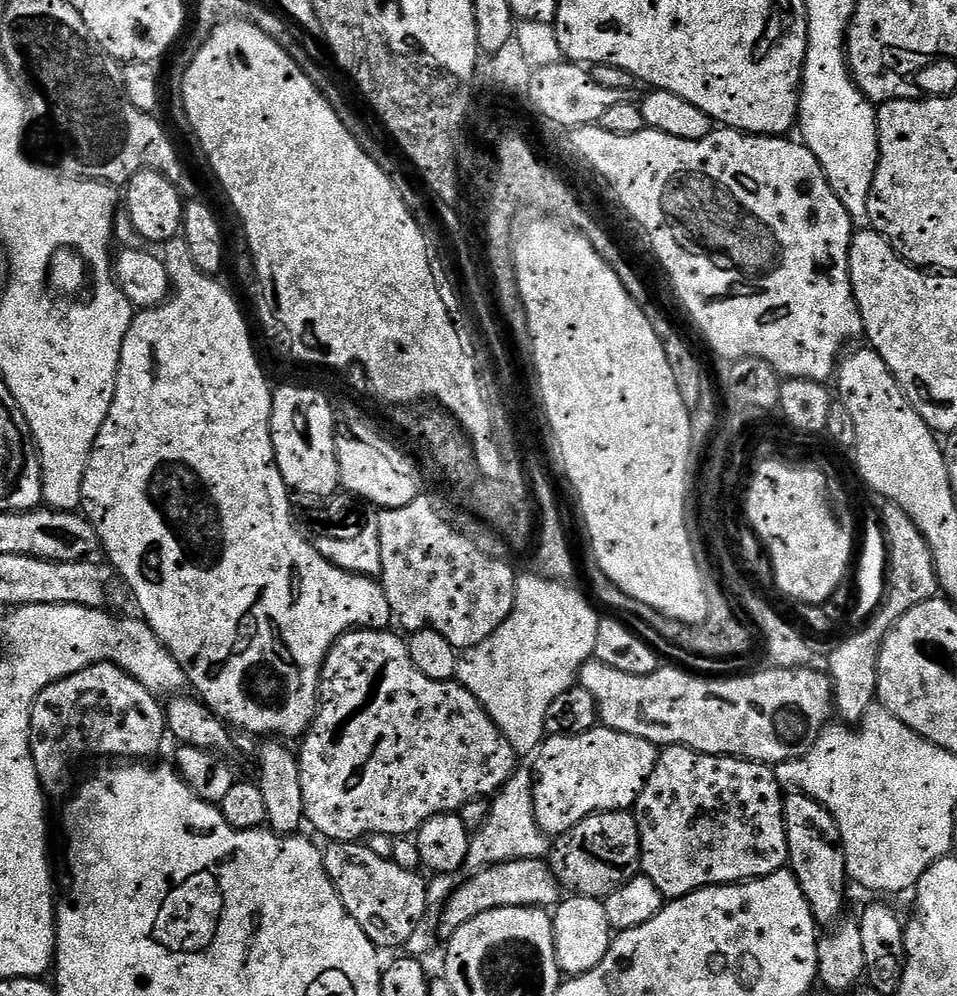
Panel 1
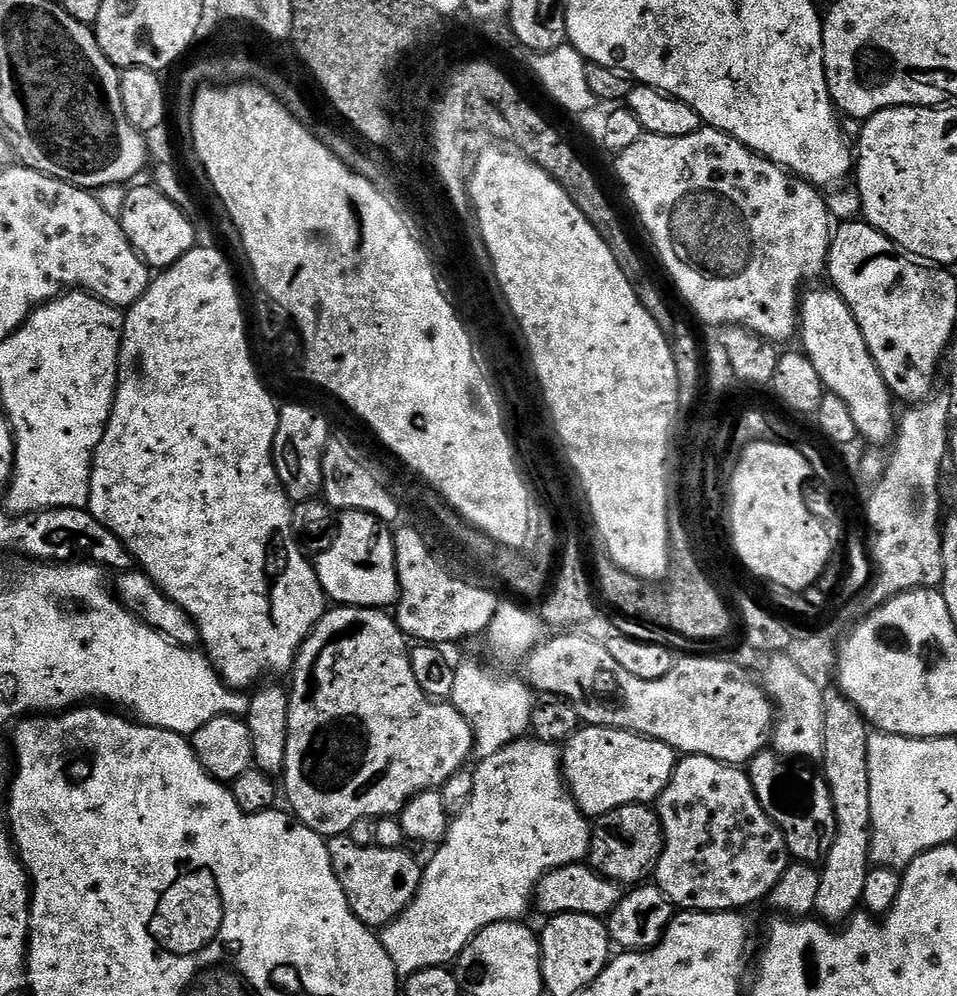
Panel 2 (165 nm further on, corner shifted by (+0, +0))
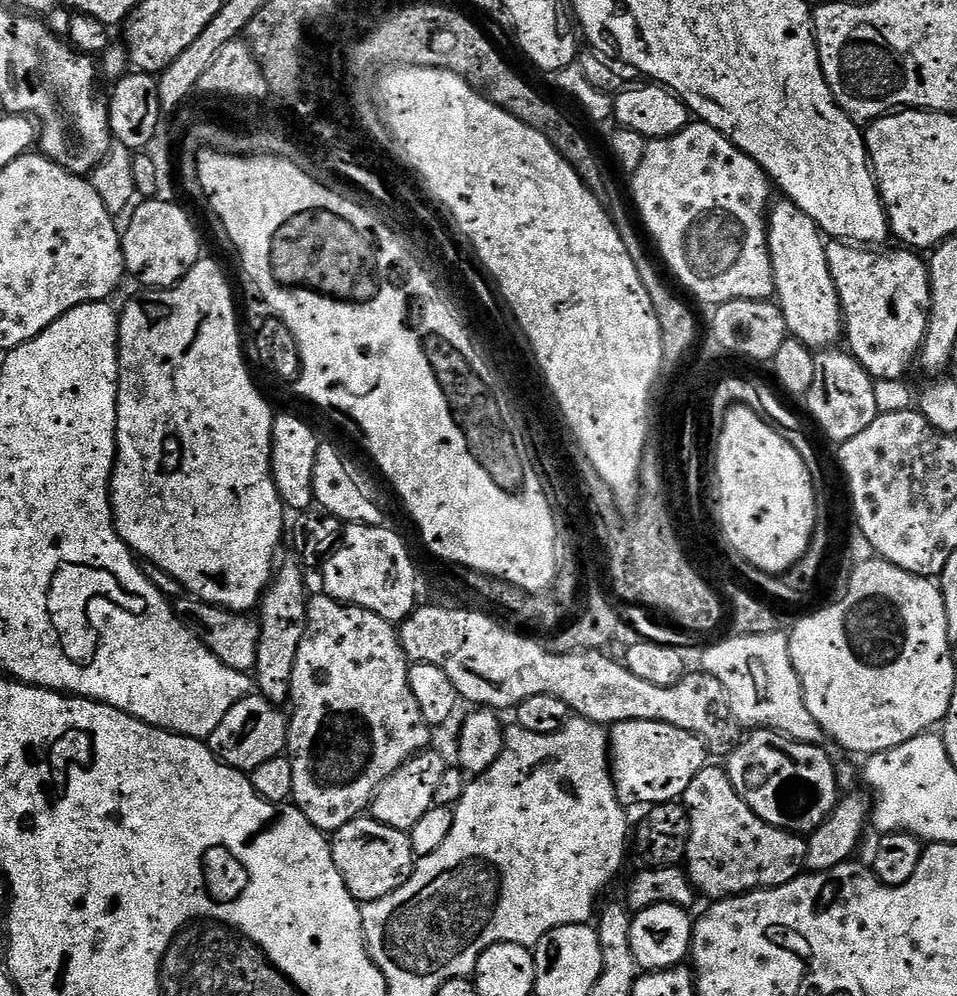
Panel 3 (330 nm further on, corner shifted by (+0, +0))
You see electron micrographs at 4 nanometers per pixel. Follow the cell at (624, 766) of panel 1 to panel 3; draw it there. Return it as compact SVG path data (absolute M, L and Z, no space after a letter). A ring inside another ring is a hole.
M631 720L611 725L608 751L612 781L621 804L671 804L684 795L686 786L709 763L710 753L703 740L666 722Z

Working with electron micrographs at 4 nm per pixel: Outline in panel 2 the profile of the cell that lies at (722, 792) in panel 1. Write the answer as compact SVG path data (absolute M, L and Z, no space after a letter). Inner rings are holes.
M681 755L666 790L654 804L664 831L664 849L654 873L655 887L662 889L673 906L689 912L738 912L759 900L767 901L774 886L786 874L790 857L784 835L762 810L747 771L709 756Z

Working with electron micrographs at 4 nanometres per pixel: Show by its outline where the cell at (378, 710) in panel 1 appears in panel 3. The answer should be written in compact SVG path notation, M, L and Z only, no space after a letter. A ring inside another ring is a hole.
M313 595L309 599L306 630L304 631L302 642L298 646L298 658L294 658L292 695L290 697L290 709L292 708L292 712L290 711L288 721L286 755L294 766L292 800L296 807L302 810L302 814L306 814L306 818L314 827L325 834L331 834L337 832L342 826L346 826L346 822L357 819L363 813L360 811L363 808L365 811L371 805L372 797L376 795L376 792L382 786L382 782L386 782L386 778L390 778L390 774L397 772L411 756L416 756L431 745L428 743L432 740L433 729L426 722L426 718L422 718L422 710L418 710L418 701L415 700L414 694L410 690L410 678L408 677L410 661L400 645L400 634L397 625L393 621L382 618L365 608L353 608L351 604L342 604L330 595L319 595Z

